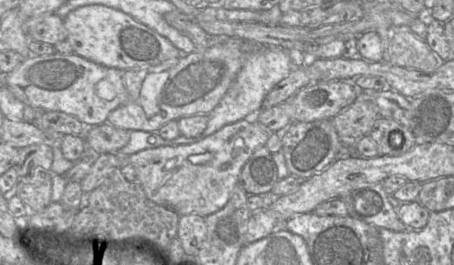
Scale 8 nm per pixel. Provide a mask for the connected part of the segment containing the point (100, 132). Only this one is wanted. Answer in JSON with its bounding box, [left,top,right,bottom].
[82,122,130,154]

